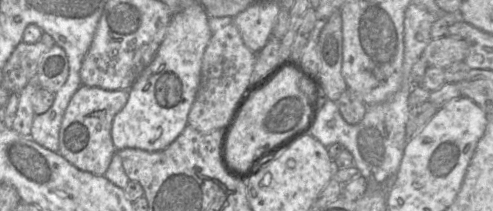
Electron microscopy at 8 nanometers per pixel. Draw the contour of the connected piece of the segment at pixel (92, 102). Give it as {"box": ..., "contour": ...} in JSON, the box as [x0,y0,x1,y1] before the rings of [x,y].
{"box":[59,85,129,175],"contour":[[[81,85],[71,98],[59,133],[59,153],[78,169],[104,175],[117,152],[112,140],[112,123],[129,98],[129,90],[105,90]]]}

